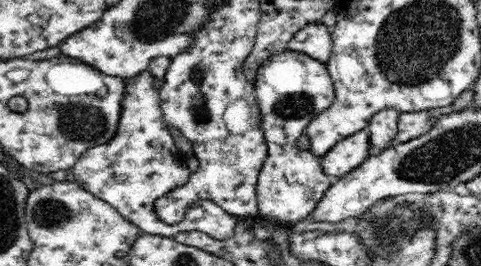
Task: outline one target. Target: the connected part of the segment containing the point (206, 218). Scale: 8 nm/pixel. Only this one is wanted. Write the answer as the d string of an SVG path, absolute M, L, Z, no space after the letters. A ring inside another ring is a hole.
M149 69L143 70L142 73L137 74L136 77L132 77L131 79L125 79L125 96L124 96L124 108L121 110L121 124L118 126L117 133L114 134L114 138L111 138L105 145L100 145L97 147L89 148L82 156L75 162L75 165L72 169L72 176L74 176L74 180L82 185L84 190L93 194L96 198L103 200L113 206L126 220L133 222L142 232L142 234L154 234L154 235L162 235L166 238L175 237L178 232L192 232L198 231L203 232L204 234L209 234L212 237L218 239L226 239L230 238L232 234L234 234L234 226L236 226L236 217L234 215L228 214L221 206L218 206L216 203L212 202L196 202L188 208L182 222L169 224L166 222L162 222L160 218L158 218L156 211L156 200L157 198L164 197L166 193L169 193L170 190L176 189L179 186L185 185L192 174L187 165L186 165L186 157L184 154L180 152L180 149L176 147L174 140L172 139L172 135L170 135L170 128L167 123L164 121L164 117L162 114L162 109L160 106L160 97L159 97L159 89L156 88L156 84L154 84L154 77L152 73L150 73Z

